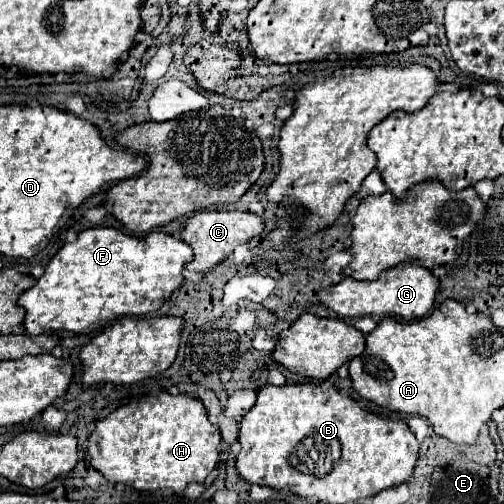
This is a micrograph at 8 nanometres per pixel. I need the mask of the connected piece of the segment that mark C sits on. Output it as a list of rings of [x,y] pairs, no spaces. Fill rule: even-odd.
[[[205,210],[193,214],[183,232],[181,238],[193,248],[193,260],[187,264],[189,270],[195,272],[209,272],[215,268],[229,252],[233,252],[237,246],[249,242],[251,238],[259,236],[263,232],[263,220],[251,212],[237,212],[237,210]]]

